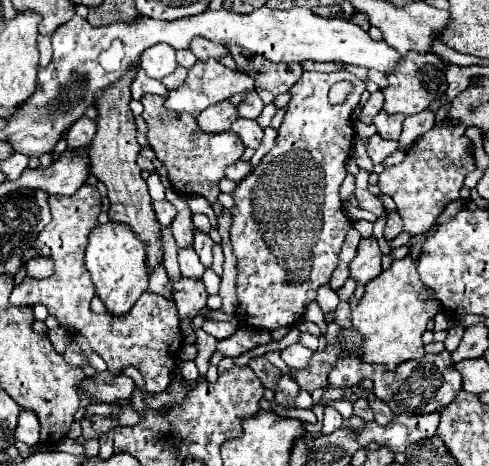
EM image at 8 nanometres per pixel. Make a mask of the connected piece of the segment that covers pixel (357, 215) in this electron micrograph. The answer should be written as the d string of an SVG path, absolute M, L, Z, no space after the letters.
M343 202L343 204L344 204L344 208L345 208L345 211L348 217L352 221L356 221L359 219L365 219L367 221L374 223L378 218L376 215L374 215L371 212L354 207L349 202Z

